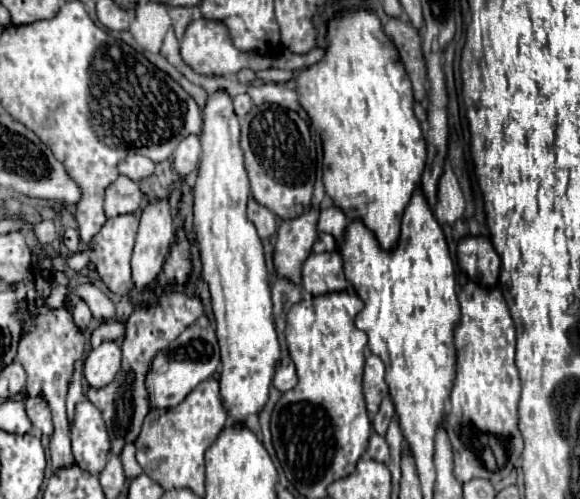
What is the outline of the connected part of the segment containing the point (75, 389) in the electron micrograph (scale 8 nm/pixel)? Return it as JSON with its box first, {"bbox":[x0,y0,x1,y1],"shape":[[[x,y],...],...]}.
{"bbox":[67,361,83,423],"shape":[[[79,361],[75,365],[75,375],[73,375],[73,383],[69,387],[69,397],[67,397],[67,419],[71,423],[73,419],[73,409],[75,405],[83,399],[83,389],[81,389],[81,369],[83,369],[83,361]]]}

